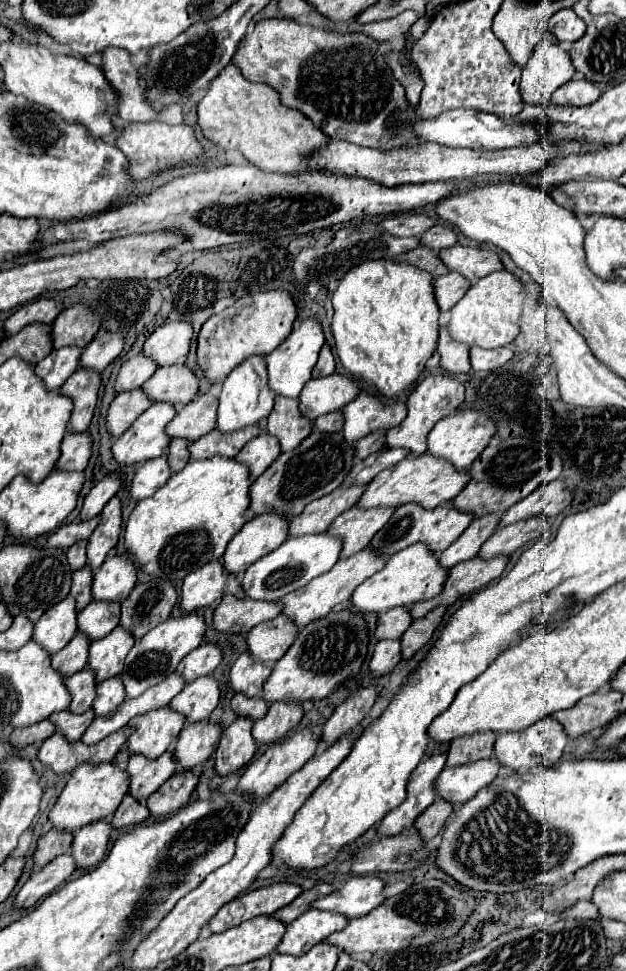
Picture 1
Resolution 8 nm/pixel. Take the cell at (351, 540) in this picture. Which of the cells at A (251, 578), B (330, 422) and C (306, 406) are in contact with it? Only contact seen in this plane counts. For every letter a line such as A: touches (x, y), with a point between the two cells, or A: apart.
A: touches (339, 539)
B: apart
C: apart

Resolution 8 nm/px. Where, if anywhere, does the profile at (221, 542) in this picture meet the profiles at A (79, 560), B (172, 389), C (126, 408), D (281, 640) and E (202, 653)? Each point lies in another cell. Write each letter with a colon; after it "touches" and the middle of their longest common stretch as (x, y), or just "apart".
A: apart
B: apart
C: apart
D: apart
E: apart

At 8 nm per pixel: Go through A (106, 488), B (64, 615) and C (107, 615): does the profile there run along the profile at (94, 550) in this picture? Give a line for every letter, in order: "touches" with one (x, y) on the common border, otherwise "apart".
A: touches (106, 503)
B: apart
C: apart

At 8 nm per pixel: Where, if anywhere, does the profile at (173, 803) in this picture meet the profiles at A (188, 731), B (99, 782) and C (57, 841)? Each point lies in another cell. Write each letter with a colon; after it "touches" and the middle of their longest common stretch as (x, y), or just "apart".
A: touches (189, 768)
B: apart
C: apart

